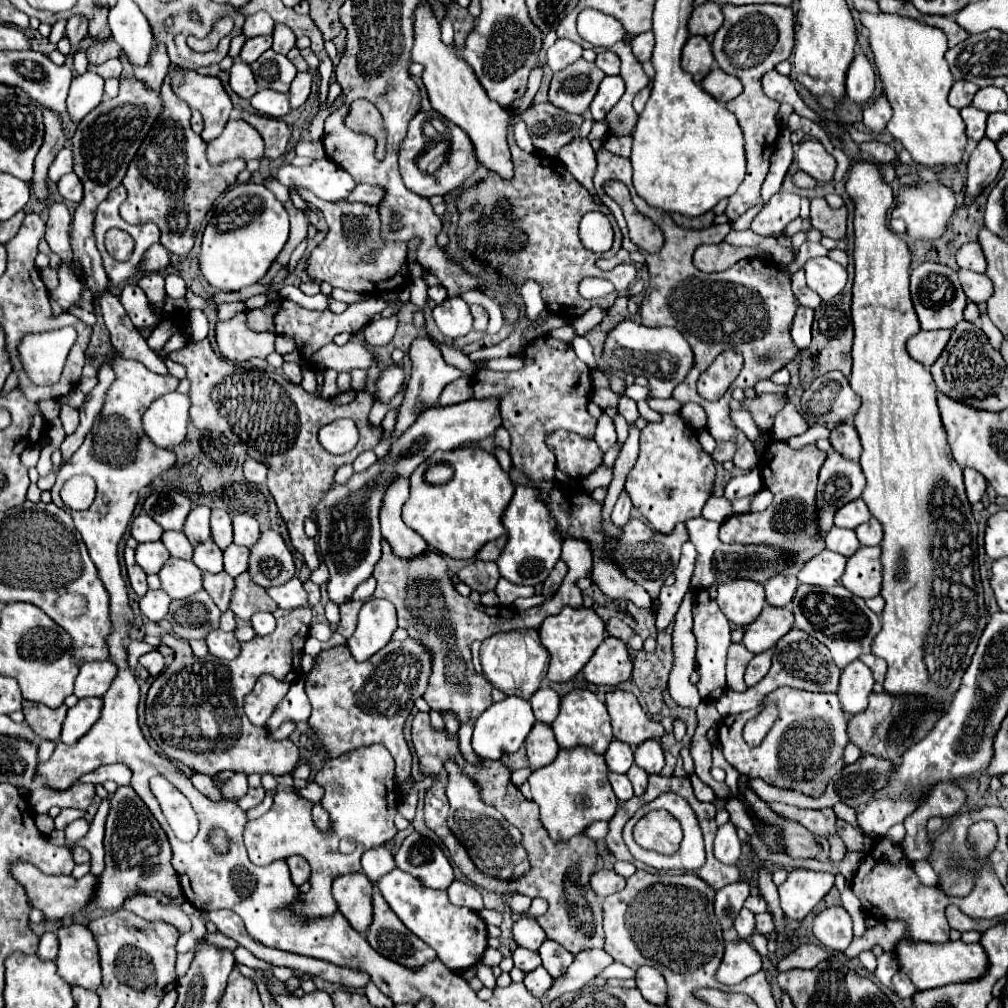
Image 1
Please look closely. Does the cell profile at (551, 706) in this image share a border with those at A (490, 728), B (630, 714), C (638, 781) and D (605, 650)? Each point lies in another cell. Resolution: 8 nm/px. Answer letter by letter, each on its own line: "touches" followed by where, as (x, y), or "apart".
A: touches (532, 710)
B: apart
C: apart
D: apart

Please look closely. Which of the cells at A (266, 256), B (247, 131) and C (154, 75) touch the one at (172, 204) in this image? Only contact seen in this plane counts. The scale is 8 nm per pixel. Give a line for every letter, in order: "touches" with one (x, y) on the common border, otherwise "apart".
A: touches (223, 193)
B: touches (221, 163)
C: touches (161, 85)

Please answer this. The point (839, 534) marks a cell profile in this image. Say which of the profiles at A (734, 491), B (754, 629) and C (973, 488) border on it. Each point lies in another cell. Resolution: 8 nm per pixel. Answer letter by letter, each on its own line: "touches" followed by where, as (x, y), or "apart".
A: apart
B: apart
C: apart

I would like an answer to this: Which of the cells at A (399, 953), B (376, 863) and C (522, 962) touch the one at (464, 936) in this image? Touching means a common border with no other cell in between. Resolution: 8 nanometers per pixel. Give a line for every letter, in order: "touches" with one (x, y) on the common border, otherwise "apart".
A: touches (404, 923)
B: touches (385, 873)
C: apart

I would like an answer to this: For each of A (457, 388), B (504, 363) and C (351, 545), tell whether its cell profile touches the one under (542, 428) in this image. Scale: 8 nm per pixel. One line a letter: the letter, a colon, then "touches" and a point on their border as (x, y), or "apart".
A: touches (472, 387)
B: touches (506, 371)
C: touches (499, 404)

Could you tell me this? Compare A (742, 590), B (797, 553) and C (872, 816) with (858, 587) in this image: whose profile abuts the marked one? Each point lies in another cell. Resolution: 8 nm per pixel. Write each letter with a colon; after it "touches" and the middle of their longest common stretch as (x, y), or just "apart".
A: apart
B: apart
C: apart

